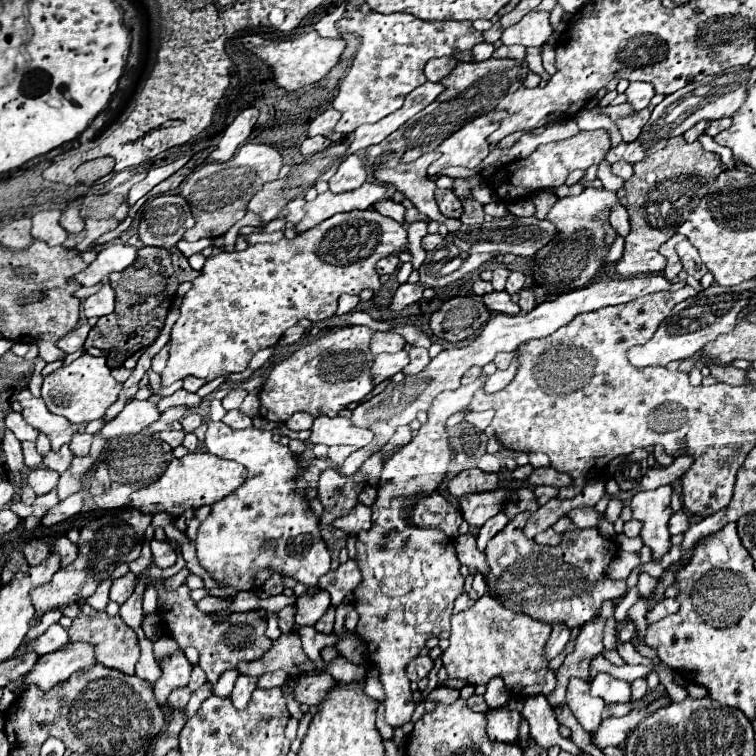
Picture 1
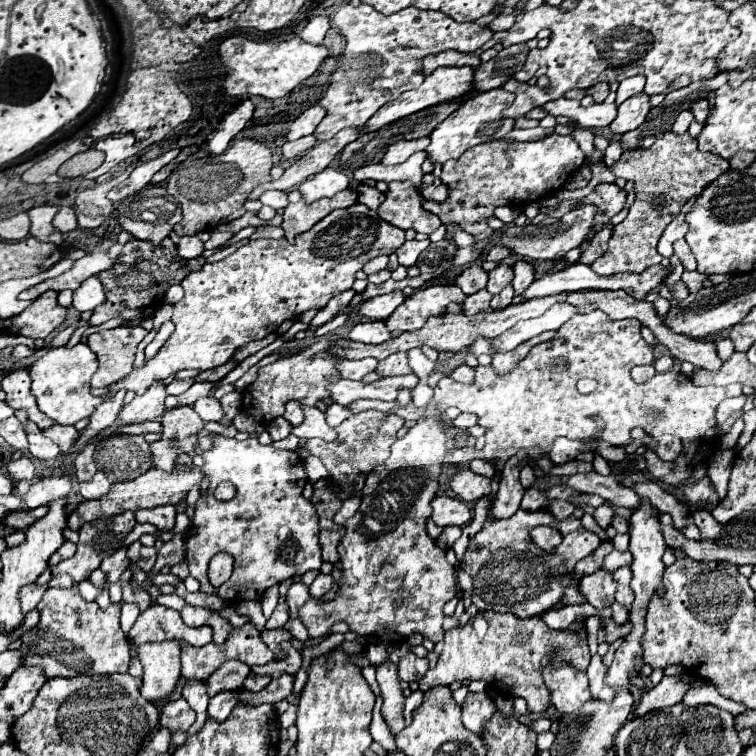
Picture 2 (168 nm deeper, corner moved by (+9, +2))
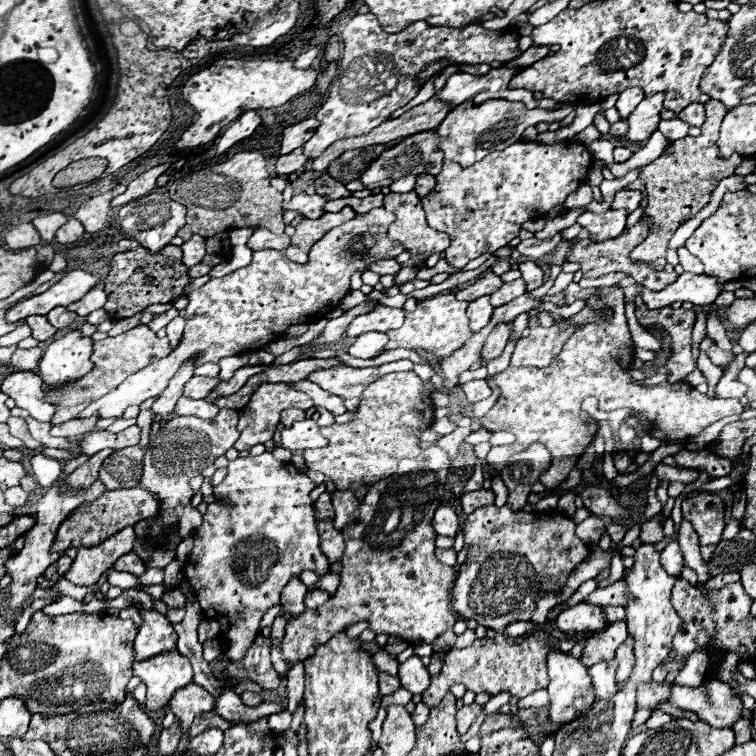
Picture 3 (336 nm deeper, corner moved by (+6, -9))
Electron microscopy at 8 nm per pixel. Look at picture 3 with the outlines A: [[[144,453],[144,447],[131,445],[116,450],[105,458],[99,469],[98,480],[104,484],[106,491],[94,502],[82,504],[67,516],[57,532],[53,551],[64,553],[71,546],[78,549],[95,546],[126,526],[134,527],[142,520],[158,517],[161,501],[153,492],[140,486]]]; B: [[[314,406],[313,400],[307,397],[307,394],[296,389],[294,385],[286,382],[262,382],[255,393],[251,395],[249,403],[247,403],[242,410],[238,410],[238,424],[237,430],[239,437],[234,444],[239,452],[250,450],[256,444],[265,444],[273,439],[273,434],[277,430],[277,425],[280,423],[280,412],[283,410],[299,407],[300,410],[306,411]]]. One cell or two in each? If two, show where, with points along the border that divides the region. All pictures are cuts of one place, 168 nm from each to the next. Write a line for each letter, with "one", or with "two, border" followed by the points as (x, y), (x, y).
A: two, border (139, 485), (122, 488), (106, 490)
B: one

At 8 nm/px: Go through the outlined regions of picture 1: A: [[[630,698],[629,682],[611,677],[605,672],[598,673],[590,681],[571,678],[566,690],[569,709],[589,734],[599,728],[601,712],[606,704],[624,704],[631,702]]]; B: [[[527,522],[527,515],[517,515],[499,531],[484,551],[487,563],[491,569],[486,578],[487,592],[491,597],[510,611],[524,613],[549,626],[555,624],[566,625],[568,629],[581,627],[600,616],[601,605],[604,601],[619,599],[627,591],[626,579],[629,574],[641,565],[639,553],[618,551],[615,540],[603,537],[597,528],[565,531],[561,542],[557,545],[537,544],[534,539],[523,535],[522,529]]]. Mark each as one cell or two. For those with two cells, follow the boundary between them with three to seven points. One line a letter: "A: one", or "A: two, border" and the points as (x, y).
A: two, border (589, 681), (589, 693), (593, 696), (598, 696), (605, 704)
B: two, border (618, 551), (607, 564), (605, 573), (611, 578), (624, 580)

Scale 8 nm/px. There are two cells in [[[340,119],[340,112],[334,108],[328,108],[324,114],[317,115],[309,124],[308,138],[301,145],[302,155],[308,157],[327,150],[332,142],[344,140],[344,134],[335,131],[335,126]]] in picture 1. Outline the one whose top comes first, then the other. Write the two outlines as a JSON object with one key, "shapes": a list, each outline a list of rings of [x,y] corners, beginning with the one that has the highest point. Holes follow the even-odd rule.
{"shapes":[[[[328,108],[324,114],[317,115],[309,124],[307,132],[308,137],[323,135],[331,142],[338,142],[344,140],[344,134],[335,131],[335,126],[340,119],[340,112],[334,108]]],[[[317,135],[313,137],[308,137],[303,141],[301,145],[302,155],[308,157],[319,153],[319,151],[327,150],[329,146],[332,145],[331,140],[327,139],[323,135]]]]}

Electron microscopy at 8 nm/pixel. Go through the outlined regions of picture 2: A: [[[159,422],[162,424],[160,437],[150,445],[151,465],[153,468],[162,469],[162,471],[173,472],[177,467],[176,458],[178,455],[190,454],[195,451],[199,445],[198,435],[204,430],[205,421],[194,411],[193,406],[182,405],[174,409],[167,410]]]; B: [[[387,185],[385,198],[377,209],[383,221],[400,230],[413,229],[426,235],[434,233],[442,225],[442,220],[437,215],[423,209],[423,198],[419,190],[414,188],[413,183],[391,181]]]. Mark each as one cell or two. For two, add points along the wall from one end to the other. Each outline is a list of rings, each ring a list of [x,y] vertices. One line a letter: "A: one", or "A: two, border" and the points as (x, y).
A: one
B: one

